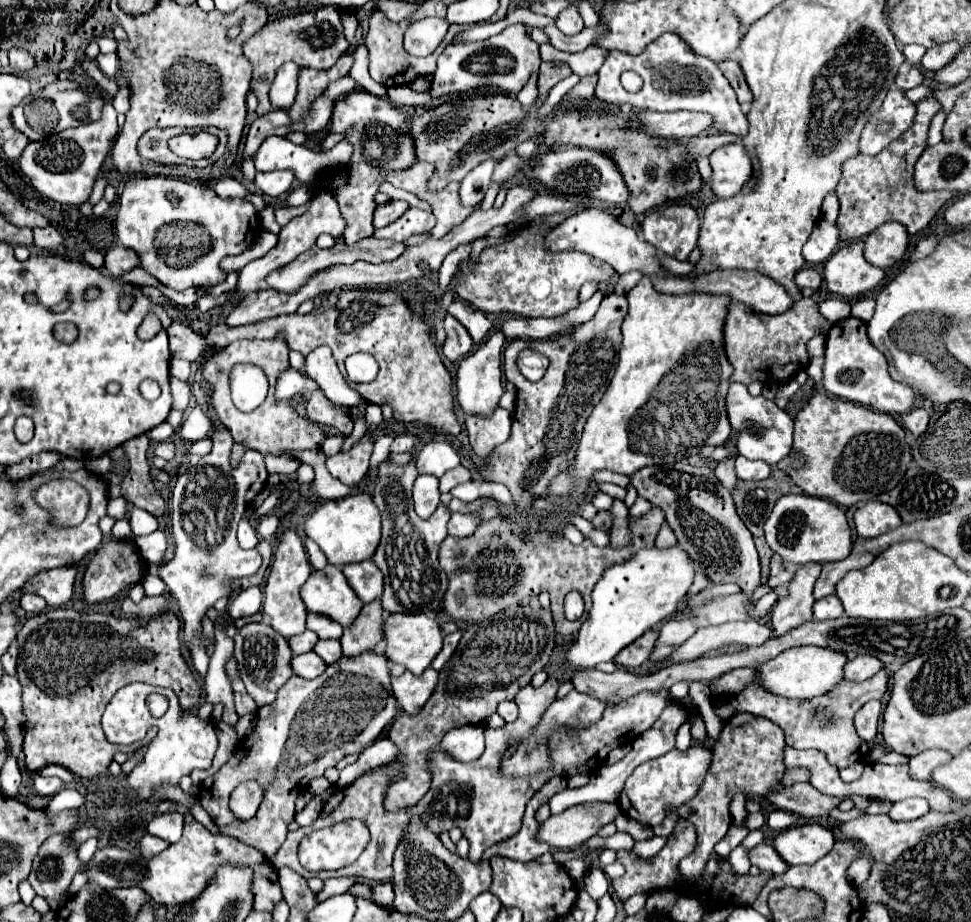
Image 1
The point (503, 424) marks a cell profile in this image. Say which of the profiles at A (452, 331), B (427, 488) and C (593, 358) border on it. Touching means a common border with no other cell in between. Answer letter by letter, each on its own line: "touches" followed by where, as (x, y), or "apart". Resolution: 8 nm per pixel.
A: apart
B: apart
C: touches (504, 441)

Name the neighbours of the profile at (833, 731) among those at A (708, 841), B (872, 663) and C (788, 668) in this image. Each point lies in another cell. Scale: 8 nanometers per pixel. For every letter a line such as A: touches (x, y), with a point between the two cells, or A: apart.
A: touches (763, 717)
B: touches (865, 680)
C: touches (797, 698)

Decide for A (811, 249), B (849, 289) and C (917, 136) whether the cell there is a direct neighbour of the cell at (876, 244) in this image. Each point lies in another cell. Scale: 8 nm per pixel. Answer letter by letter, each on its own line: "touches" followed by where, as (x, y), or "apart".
A: apart
B: touches (867, 260)
C: touches (885, 223)

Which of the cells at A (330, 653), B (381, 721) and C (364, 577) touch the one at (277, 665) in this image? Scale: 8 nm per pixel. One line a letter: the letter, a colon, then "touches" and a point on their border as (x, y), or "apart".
A: apart
B: touches (276, 693)
C: apart

